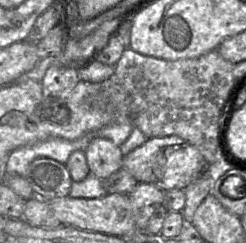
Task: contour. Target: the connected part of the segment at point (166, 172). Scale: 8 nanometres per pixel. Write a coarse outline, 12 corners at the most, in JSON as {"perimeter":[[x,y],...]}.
{"perimeter":[[178,136],[149,138],[122,159],[139,183],[184,189],[206,169]]}

